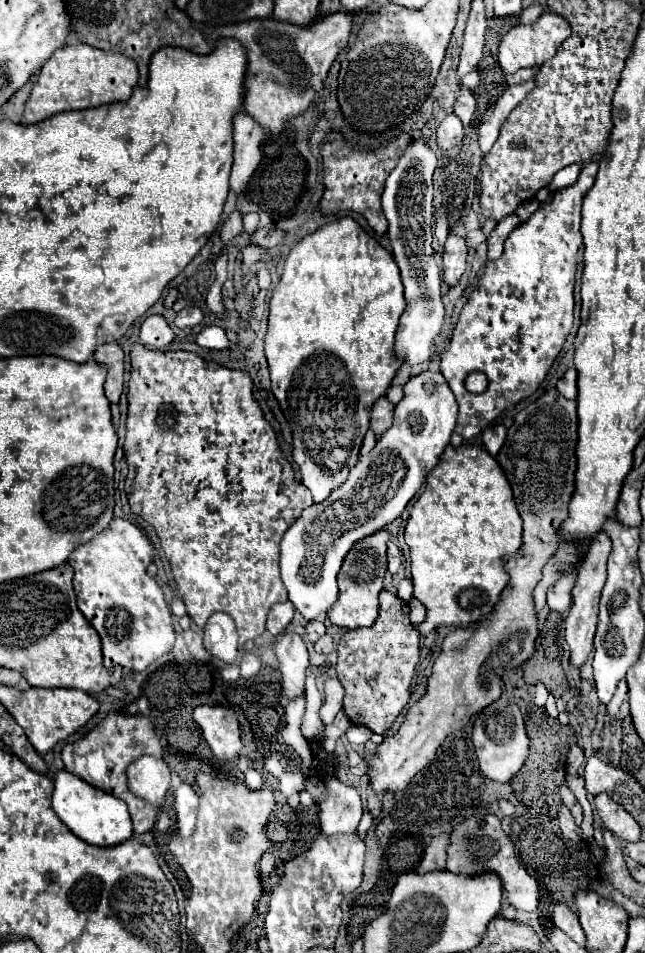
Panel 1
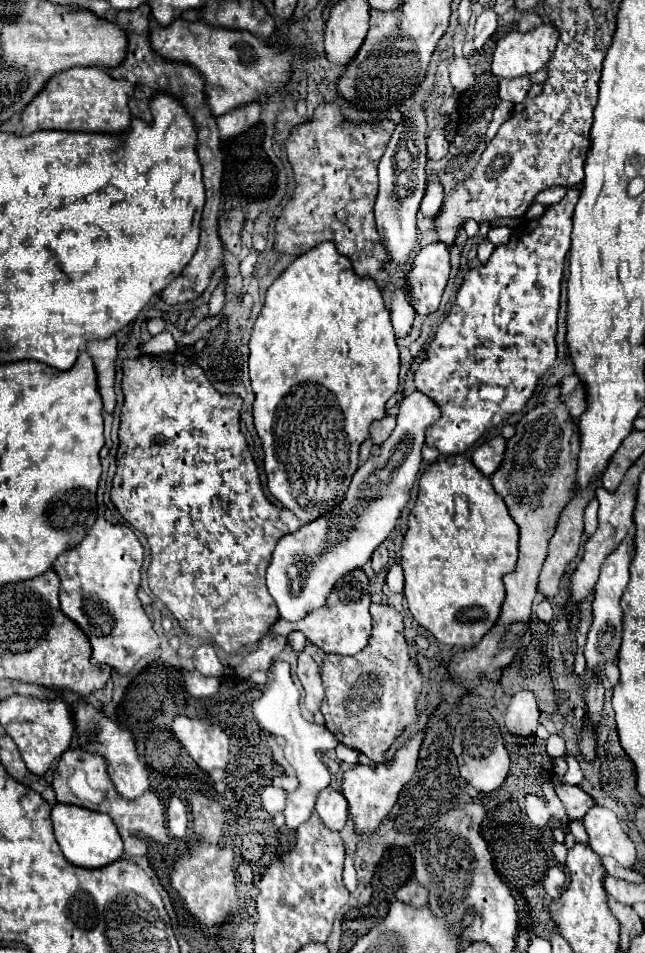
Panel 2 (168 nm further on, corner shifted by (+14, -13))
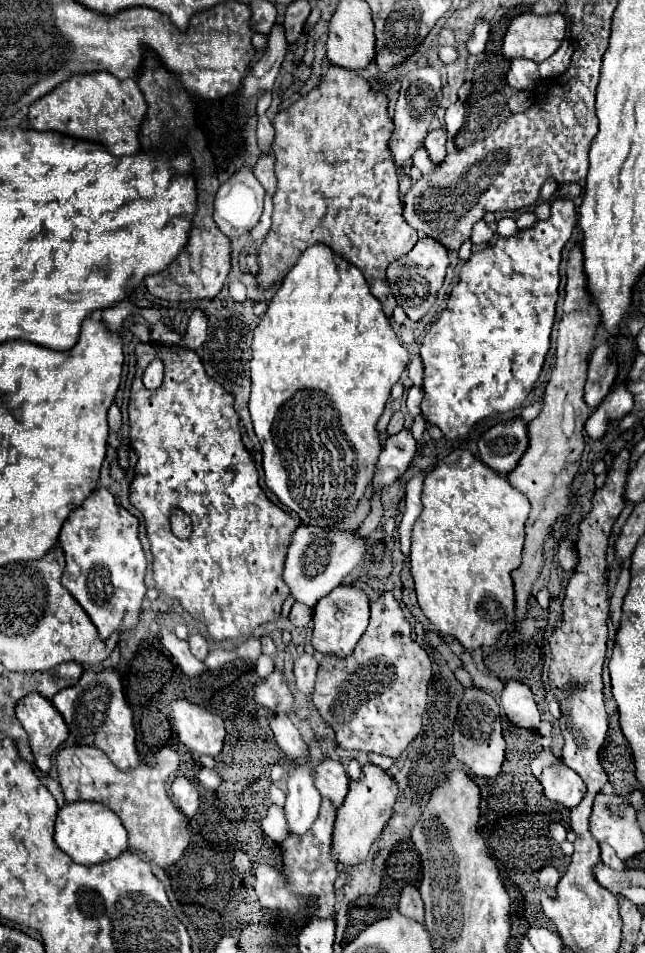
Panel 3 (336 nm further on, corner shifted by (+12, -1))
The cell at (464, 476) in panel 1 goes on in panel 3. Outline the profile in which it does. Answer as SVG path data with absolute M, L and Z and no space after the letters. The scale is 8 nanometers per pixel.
M456 449L426 475L422 505L424 511L414 525L410 551L414 591L420 609L438 631L450 633L466 649L494 645L514 617L514 587L510 573L522 561L524 523L530 511L528 499L510 487L506 477L486 467L468 449Z

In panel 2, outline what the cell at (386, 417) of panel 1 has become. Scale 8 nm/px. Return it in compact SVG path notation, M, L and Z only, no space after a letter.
M386 415L380 421L374 421L372 427L370 427L370 437L372 437L374 445L382 445L388 439L388 435L392 433L394 427L396 427L396 419L390 417L390 415Z

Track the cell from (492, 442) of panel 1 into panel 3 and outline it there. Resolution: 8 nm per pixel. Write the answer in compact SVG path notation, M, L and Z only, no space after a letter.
M520 419L502 421L490 427L478 441L478 453L482 463L506 475L514 469L514 463L526 451L526 423Z

